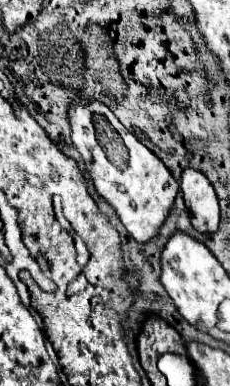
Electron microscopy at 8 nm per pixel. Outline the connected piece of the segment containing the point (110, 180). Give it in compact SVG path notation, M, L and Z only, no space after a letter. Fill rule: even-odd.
M80 101L80 105L86 105L86 115L80 121L74 121L74 117L70 117L70 127L72 127L72 143L74 147L80 151L86 169L90 171L90 177L94 179L94 187L96 191L110 203L116 207L118 217L122 221L122 225L126 227L126 231L130 233L130 237L138 243L146 243L150 239L154 239L162 227L162 223L166 221L176 193L178 193L178 183L172 177L172 173L166 169L166 165L148 149L144 147L118 119L116 115L102 103L98 101ZM94 115L104 115L108 119L108 123L120 133L124 145L130 151L130 161L126 169L116 169L108 159L106 153L102 151L102 147L96 141L94 135L94 125L92 125L92 117Z

